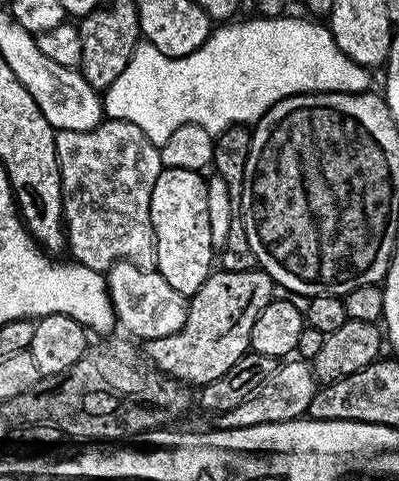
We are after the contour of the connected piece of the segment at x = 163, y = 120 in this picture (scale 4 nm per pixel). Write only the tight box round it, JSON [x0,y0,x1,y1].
[103,16,371,147]

